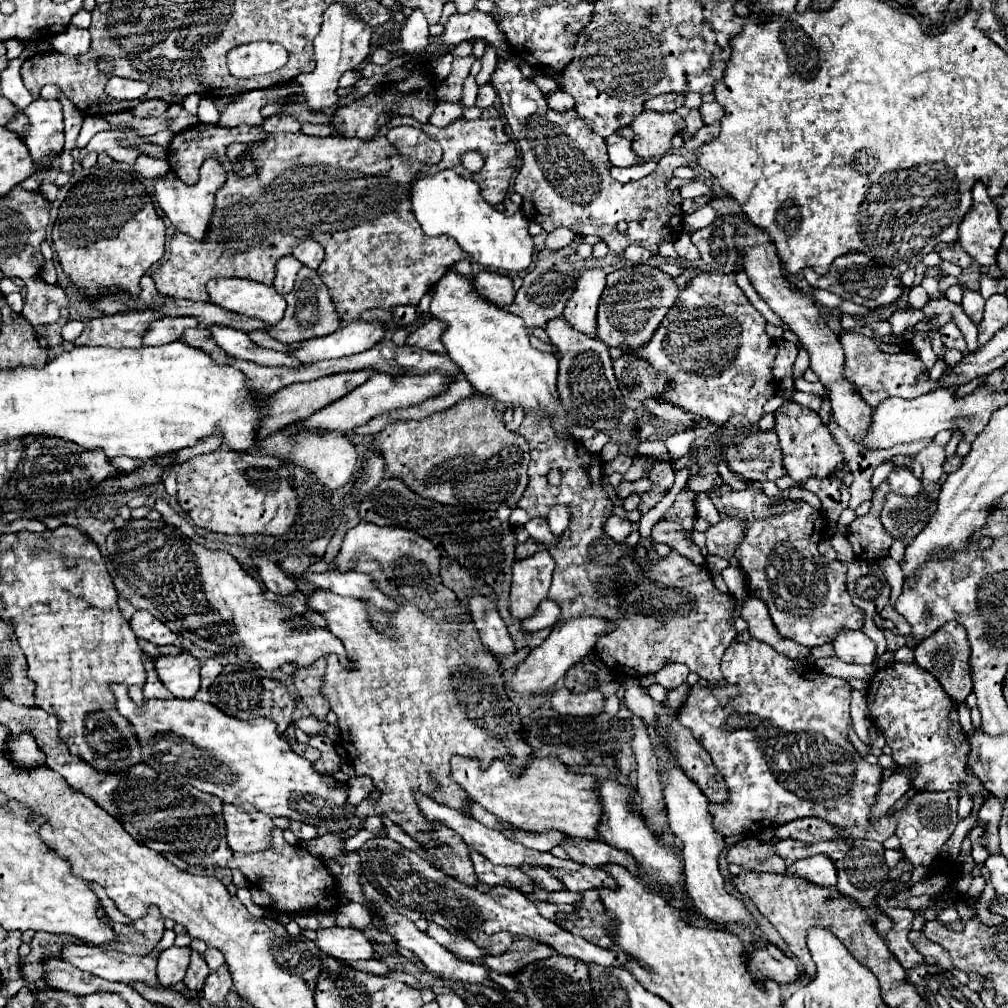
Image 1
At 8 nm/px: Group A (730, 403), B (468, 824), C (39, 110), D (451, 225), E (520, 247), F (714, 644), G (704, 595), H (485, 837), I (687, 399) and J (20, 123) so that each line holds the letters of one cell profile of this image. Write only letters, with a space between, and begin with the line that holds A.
A I
B H
C
D E
F G
J

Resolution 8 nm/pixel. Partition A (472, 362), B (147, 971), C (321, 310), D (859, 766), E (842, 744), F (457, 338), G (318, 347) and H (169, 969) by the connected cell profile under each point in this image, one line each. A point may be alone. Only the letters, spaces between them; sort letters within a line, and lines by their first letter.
A F
B
C
D E
G
H

